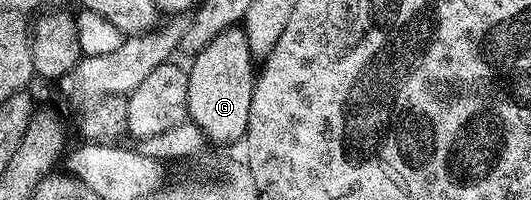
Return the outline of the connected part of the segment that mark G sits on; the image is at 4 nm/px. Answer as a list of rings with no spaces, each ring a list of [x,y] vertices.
[[[232,28],[221,32],[198,54],[190,59],[189,100],[187,116],[208,143],[231,146],[244,141],[249,124],[249,104],[253,100],[253,88],[257,72],[251,68],[253,60],[248,52],[242,29]]]

